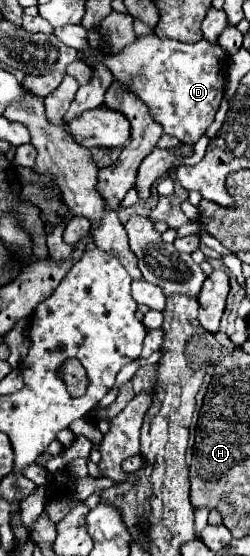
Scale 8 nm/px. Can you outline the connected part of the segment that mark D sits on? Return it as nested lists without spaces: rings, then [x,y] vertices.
[[[64,25],[54,35],[68,47],[82,49],[86,63],[104,63],[112,71],[114,79],[130,93],[146,103],[152,119],[162,125],[164,133],[180,139],[184,145],[194,143],[212,125],[214,115],[222,103],[226,85],[226,63],[228,55],[206,39],[198,43],[182,43],[174,39],[160,39],[156,35],[140,36],[123,51],[113,55],[102,55],[98,49],[90,49],[86,41],[86,29],[82,25]]]

